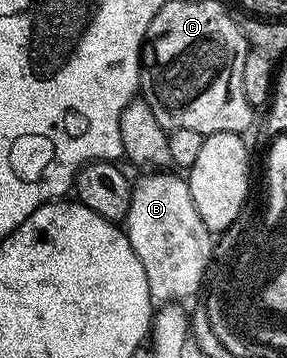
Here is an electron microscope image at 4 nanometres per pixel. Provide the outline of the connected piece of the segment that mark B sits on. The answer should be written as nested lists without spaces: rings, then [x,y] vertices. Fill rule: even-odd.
[[[157,169],[145,173],[141,180],[133,183],[133,196],[129,212],[123,220],[123,230],[131,241],[131,249],[135,249],[135,257],[139,257],[139,265],[143,265],[143,273],[147,273],[149,293],[158,304],[164,305],[174,301],[186,301],[193,294],[202,290],[205,274],[213,257],[215,239],[203,225],[203,217],[199,217],[199,209],[195,209],[195,201],[191,201],[191,189],[184,178],[177,175],[165,175],[164,170]]]

